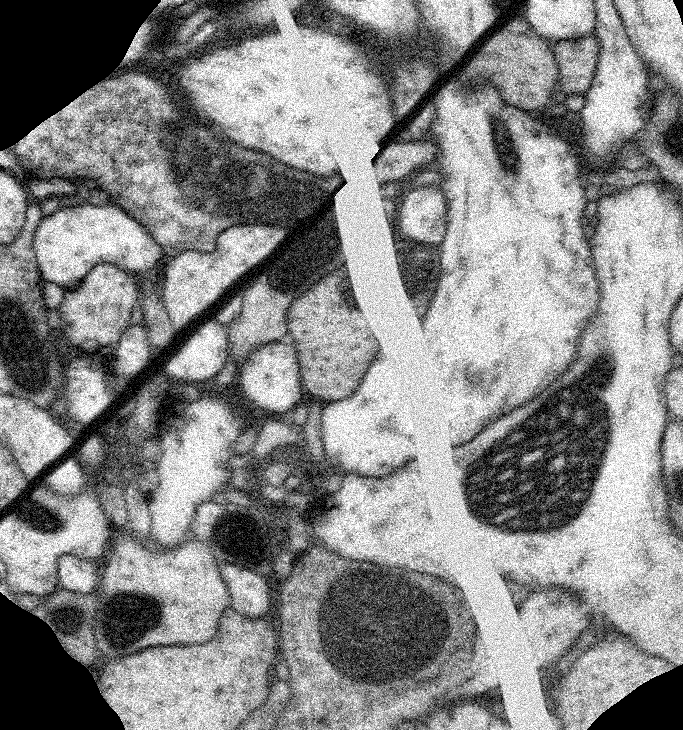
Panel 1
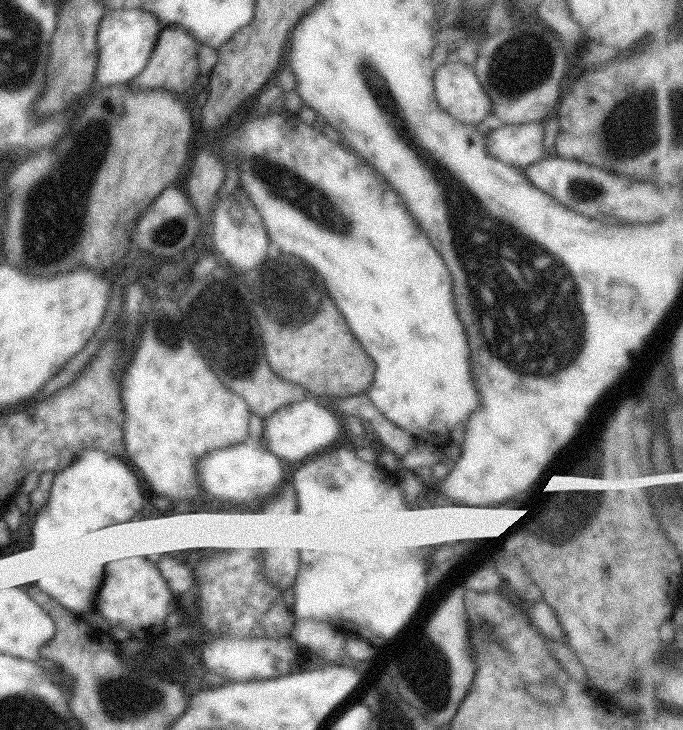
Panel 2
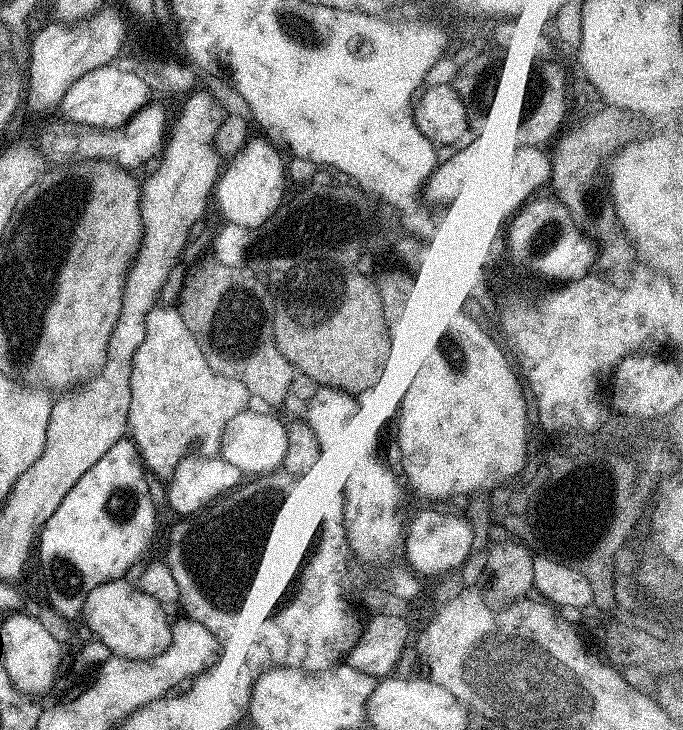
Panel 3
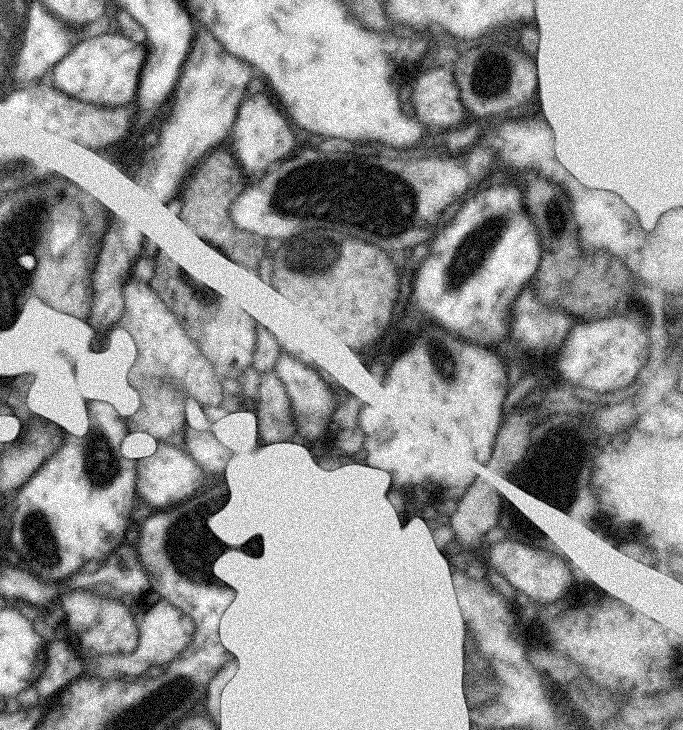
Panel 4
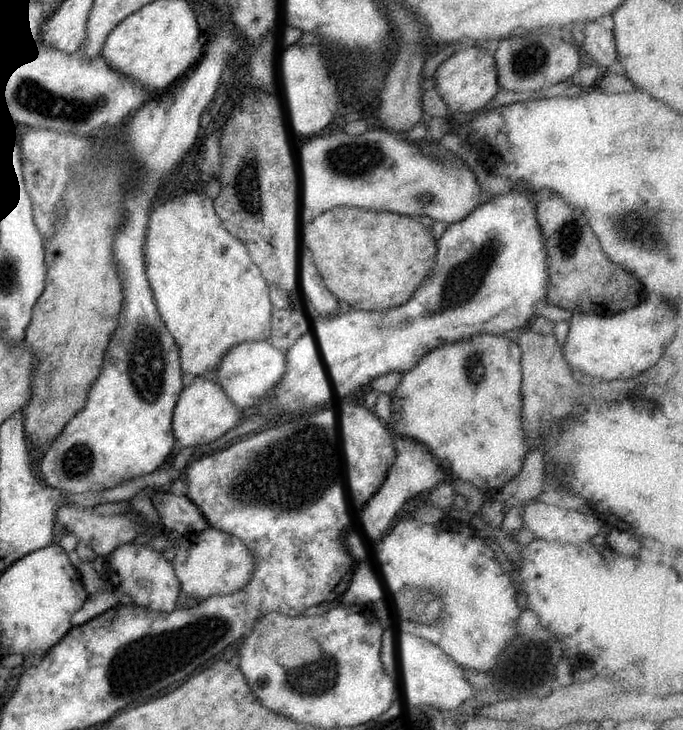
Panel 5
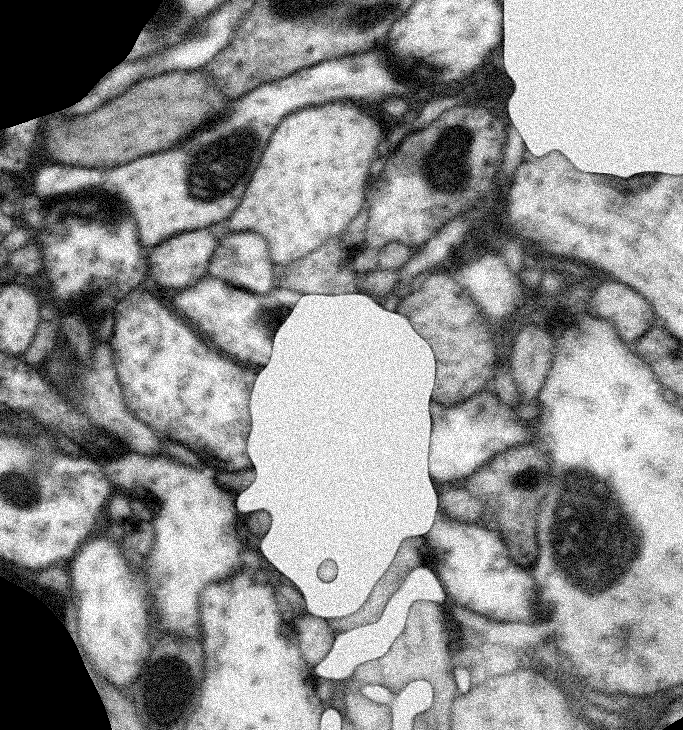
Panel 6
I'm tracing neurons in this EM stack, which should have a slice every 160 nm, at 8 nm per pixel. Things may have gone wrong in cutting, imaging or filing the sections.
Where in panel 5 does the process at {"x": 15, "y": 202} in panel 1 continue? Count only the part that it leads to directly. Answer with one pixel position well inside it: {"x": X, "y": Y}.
{"x": 33, "y": 600}

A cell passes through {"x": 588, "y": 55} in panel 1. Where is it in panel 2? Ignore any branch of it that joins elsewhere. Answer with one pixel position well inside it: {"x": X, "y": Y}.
{"x": 172, "y": 62}

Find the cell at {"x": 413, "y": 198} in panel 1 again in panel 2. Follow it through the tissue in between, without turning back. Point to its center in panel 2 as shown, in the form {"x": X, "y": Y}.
{"x": 239, "y": 235}

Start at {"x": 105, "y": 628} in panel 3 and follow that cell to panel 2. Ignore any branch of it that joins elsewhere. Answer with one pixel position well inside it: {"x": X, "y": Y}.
{"x": 134, "y": 599}

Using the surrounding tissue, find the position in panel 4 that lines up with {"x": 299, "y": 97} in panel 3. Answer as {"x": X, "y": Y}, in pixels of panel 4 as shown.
{"x": 312, "y": 74}

